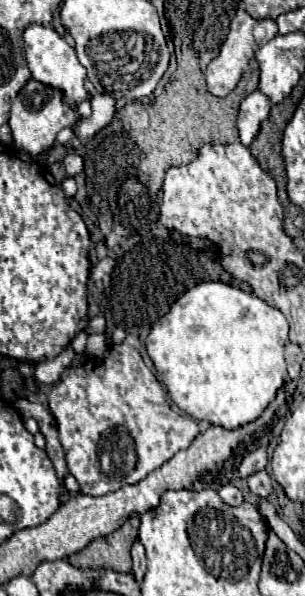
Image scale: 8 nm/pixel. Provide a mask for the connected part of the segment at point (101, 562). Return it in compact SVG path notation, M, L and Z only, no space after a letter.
M128 519L114 533L92 541L82 551L68 557L68 561L78 569L112 569L120 573L132 571L130 547L138 535L138 519Z

